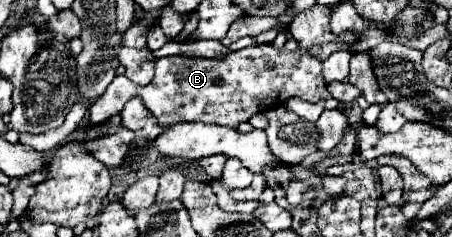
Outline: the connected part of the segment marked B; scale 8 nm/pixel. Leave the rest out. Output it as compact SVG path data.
M254 44L236 52L230 52L228 56L220 60L208 60L208 58L186 58L186 56L164 56L156 60L156 74L150 84L138 86L130 82L126 76L116 76L112 84L106 88L106 92L90 106L88 120L92 124L100 124L108 120L114 114L120 114L124 104L132 98L140 96L142 102L150 108L150 112L158 118L160 126L170 126L176 122L204 122L204 124L220 124L236 128L240 122L248 122L252 114L266 112L274 106L282 106L288 98L298 96L306 102L318 102L324 100L326 108L338 108L338 100L330 98L330 92L326 90L326 82L322 78L322 64L318 58L312 58L304 48L298 48L294 52L290 50L276 50L270 44Z

